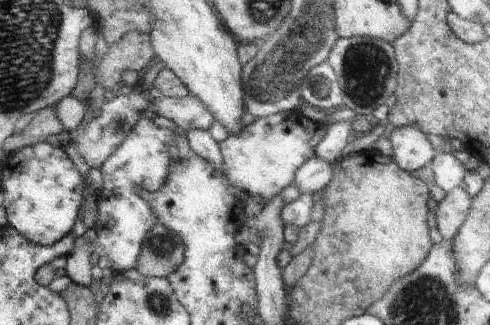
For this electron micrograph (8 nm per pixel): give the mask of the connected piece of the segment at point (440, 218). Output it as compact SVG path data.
M461 186L446 192L445 198L438 204L435 216L436 228L441 233L443 240L454 240L469 214L469 206L472 206L472 200L469 200L465 190L461 190Z

